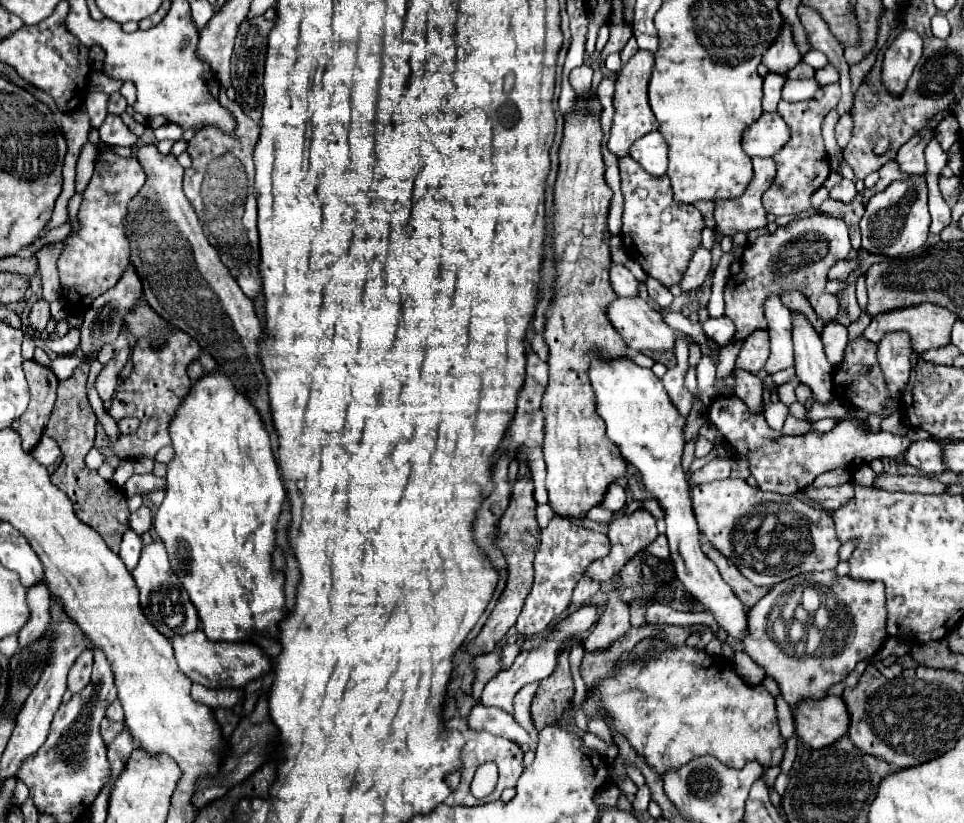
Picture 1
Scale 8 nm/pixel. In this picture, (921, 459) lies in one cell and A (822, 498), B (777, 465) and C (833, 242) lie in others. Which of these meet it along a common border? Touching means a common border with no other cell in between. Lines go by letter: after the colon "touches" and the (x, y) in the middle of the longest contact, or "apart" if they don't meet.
A: apart
B: touches (905, 450)
C: apart

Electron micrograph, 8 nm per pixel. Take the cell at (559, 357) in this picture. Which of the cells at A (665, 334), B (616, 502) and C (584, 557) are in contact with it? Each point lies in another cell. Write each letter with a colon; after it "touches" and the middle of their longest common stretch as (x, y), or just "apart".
A: touches (615, 328)
B: touches (605, 491)
C: touches (566, 516)

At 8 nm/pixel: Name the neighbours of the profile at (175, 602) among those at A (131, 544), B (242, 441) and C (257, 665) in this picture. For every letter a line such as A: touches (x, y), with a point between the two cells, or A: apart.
A: touches (138, 560)
B: touches (180, 581)
C: touches (184, 634)

